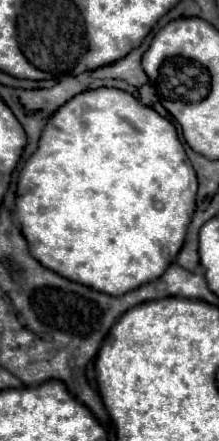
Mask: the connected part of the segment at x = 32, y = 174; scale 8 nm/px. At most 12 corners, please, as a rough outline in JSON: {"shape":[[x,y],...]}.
{"shape":[[93,89],[45,125],[17,219],[113,297],[175,261],[197,177],[171,121]]}

